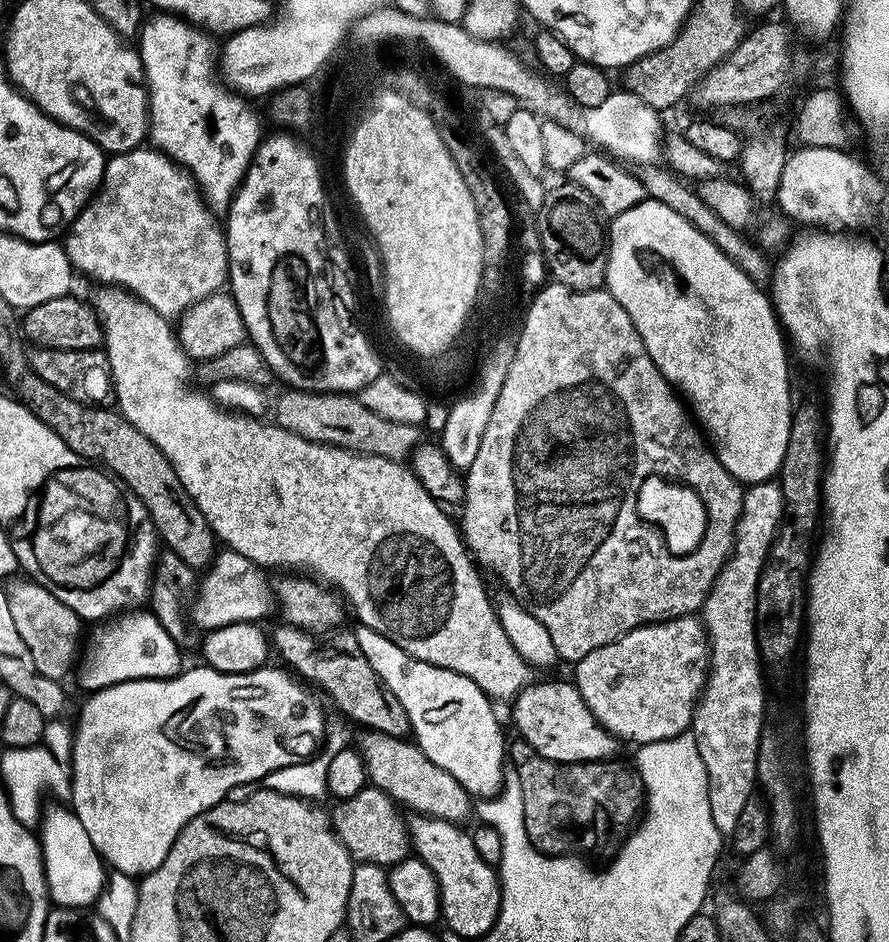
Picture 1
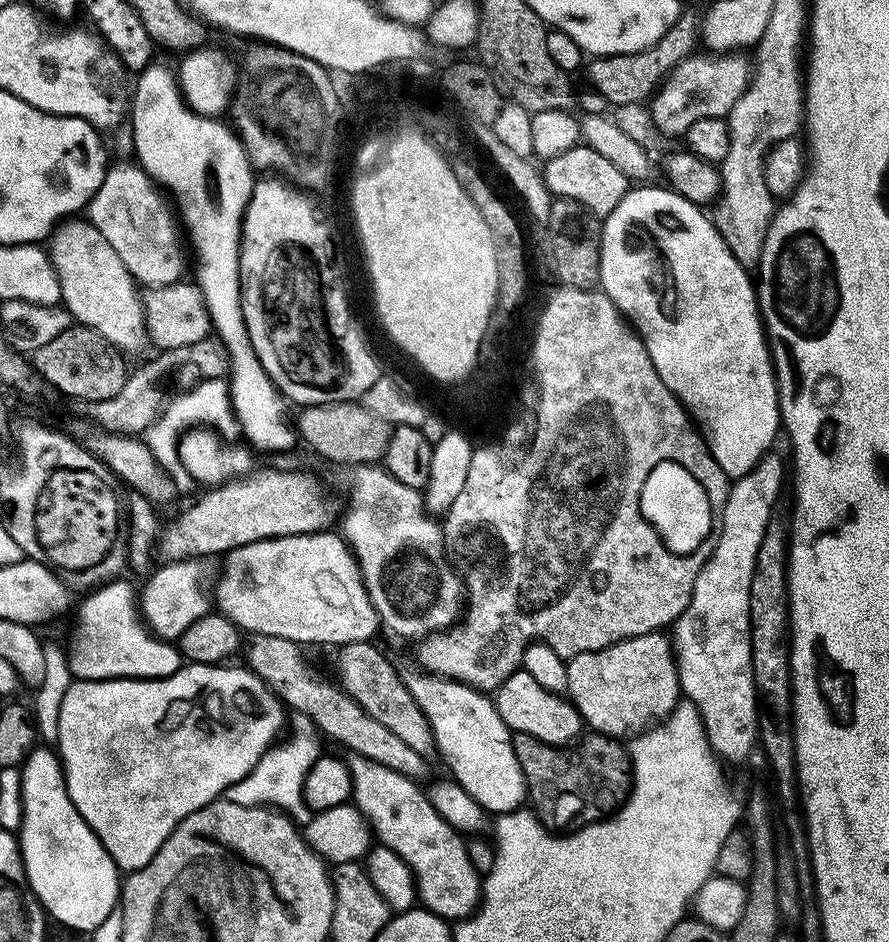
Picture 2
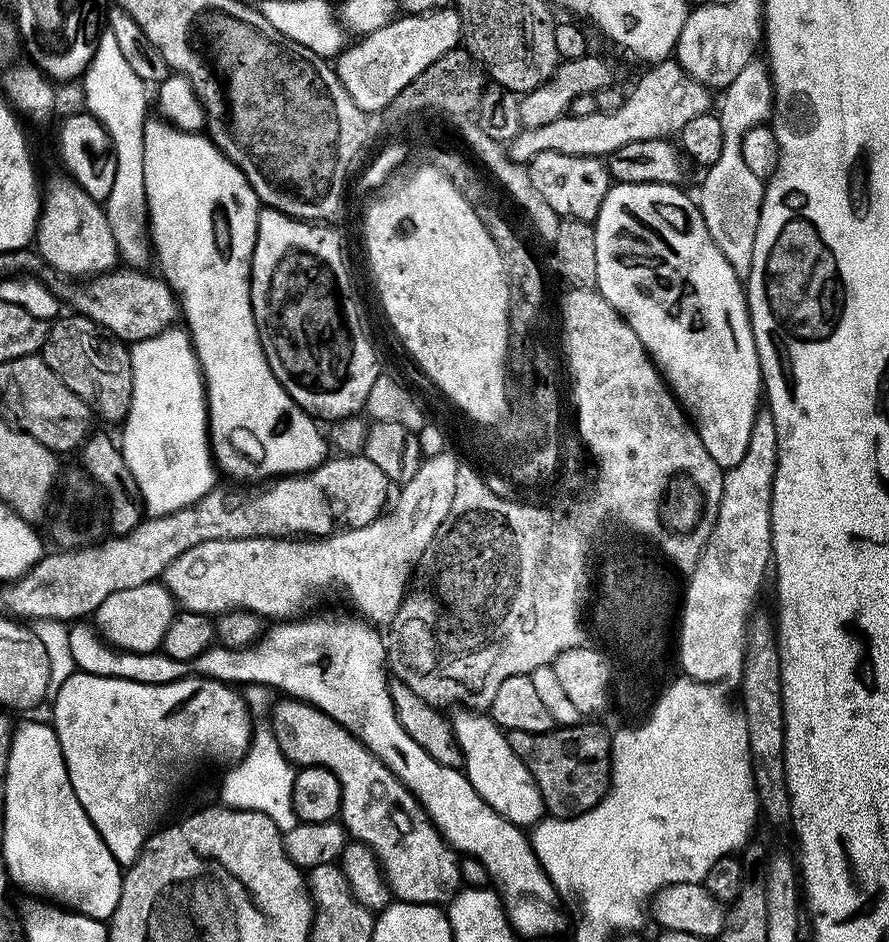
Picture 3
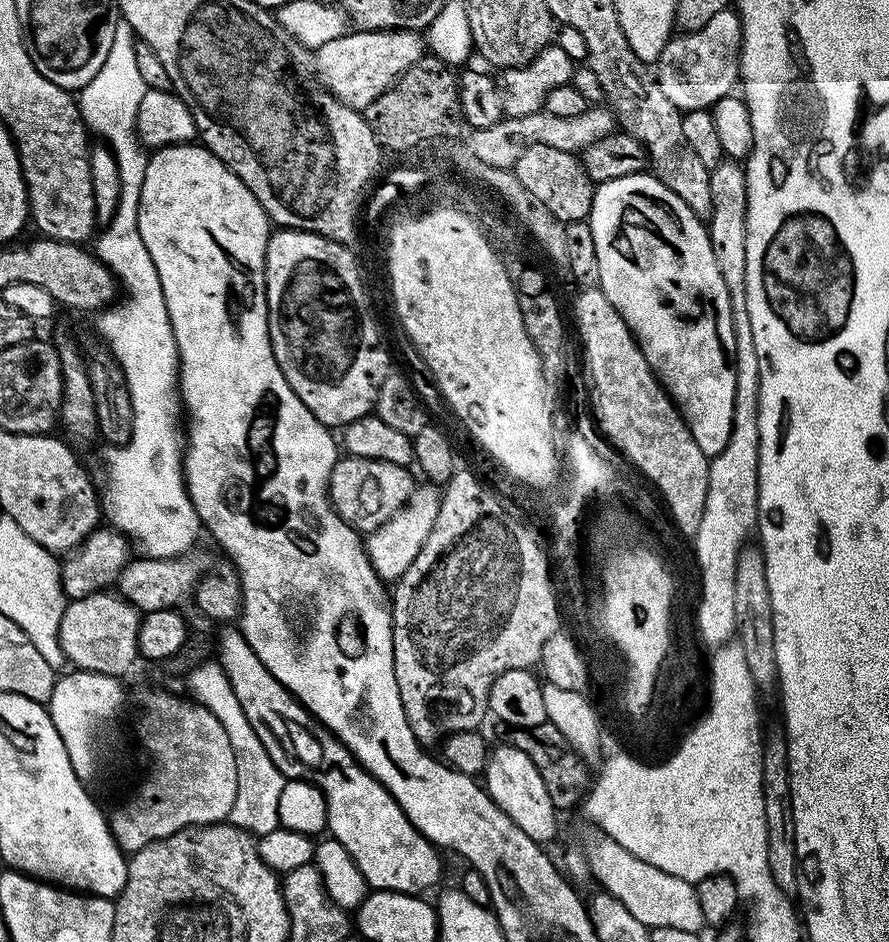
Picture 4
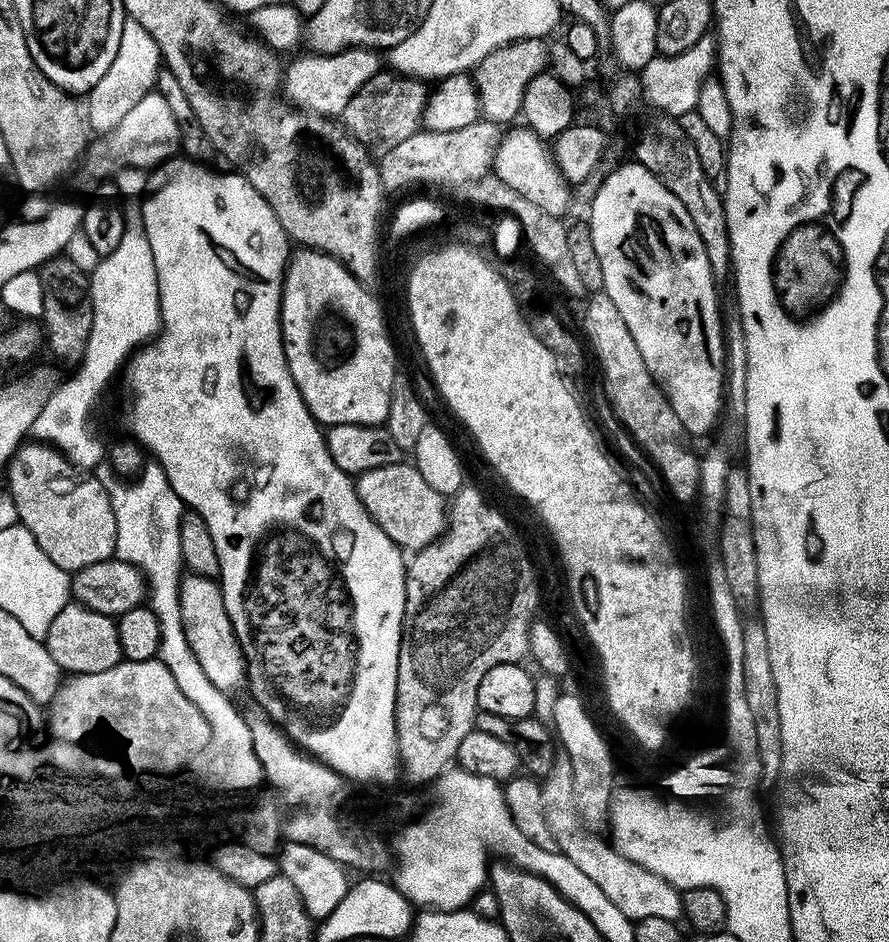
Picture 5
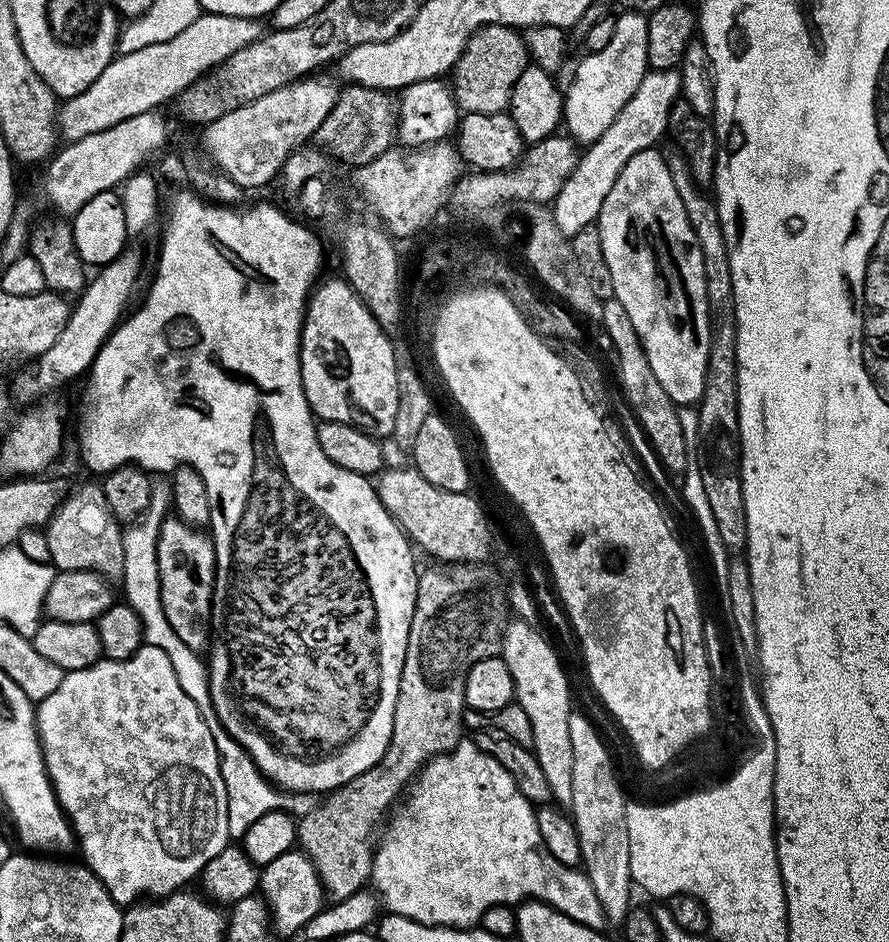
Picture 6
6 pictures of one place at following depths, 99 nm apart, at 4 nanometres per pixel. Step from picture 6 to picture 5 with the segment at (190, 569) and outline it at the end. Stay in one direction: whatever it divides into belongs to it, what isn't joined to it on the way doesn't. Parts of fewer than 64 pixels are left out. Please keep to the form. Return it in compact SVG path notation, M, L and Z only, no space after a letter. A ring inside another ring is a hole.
M185 575L180 581L180 610L182 626L186 630L186 642L190 642L190 650L194 658L198 658L198 666L202 666L206 678L210 678L210 682L214 682L214 686L218 686L218 690L223 692L237 694L243 688L245 691L244 651L240 648L234 626L226 614L219 583L207 576Z

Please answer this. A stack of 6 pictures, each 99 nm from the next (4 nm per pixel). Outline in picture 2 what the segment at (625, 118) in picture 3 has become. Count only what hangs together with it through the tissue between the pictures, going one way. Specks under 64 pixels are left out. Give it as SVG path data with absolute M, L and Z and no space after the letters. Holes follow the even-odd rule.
M693 54L687 56L682 62L678 62L678 66L674 66L674 70L668 77L664 79L664 83L656 89L650 101L650 115L652 123L656 129L665 137L676 136L683 137L685 130L690 126L694 126L694 122L698 122L698 118L718 118L719 116L727 117L729 110L734 106L734 102L738 102L738 98L742 98L742 94L748 88L750 79L750 60L744 54Z

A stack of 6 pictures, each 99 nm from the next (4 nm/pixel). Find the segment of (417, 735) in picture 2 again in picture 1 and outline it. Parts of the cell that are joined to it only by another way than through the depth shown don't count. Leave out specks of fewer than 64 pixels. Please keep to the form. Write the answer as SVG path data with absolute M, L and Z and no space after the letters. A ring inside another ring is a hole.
M287 622L281 625L281 628L271 629L270 644L275 655L277 652L293 673L299 674L305 681L310 680L317 684L344 715L358 724L364 724L360 726L365 729L401 738L409 735L408 715L406 710L402 710L402 702L398 702L398 698L390 694L370 662L366 662L356 641L355 631L332 630L321 634L319 631L298 628Z

